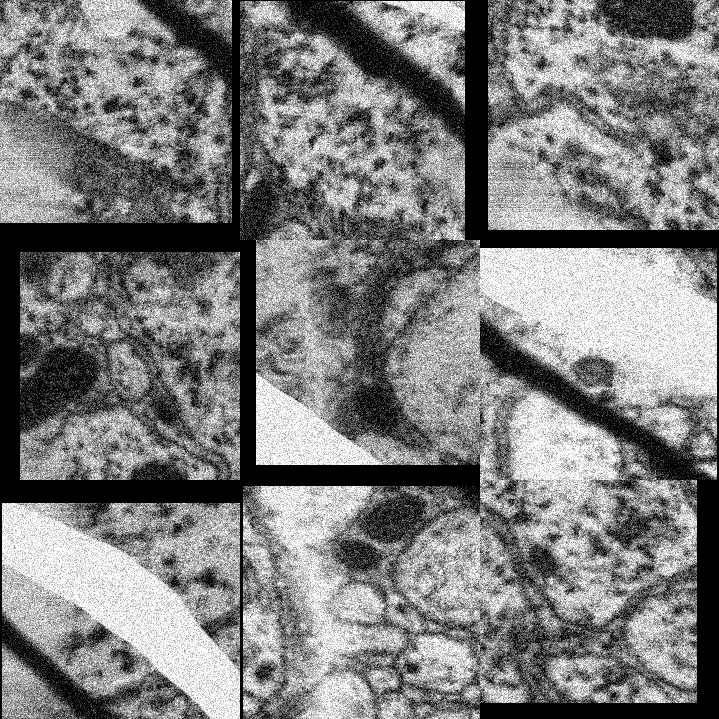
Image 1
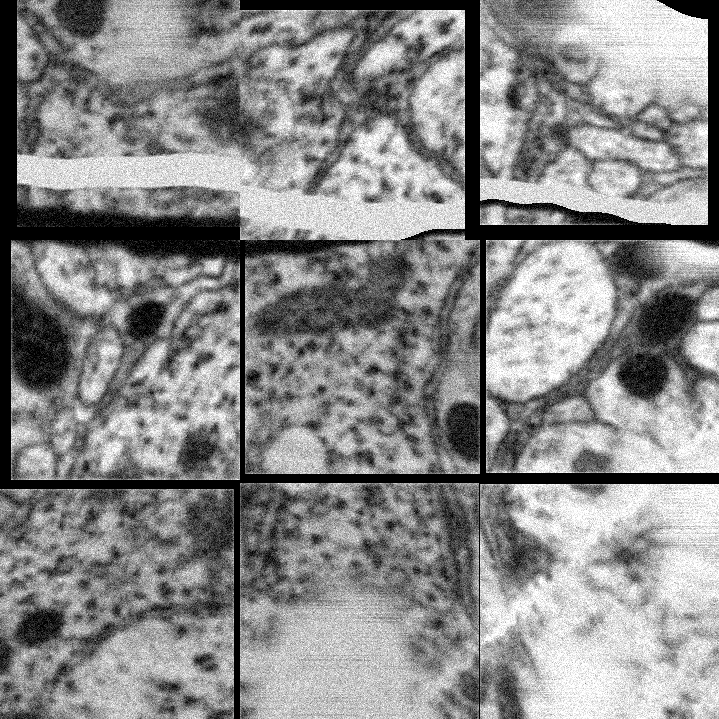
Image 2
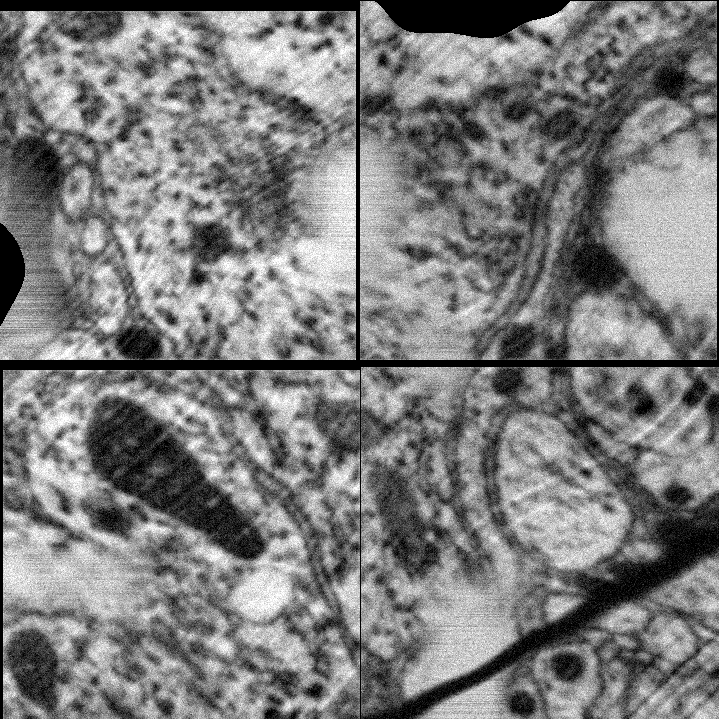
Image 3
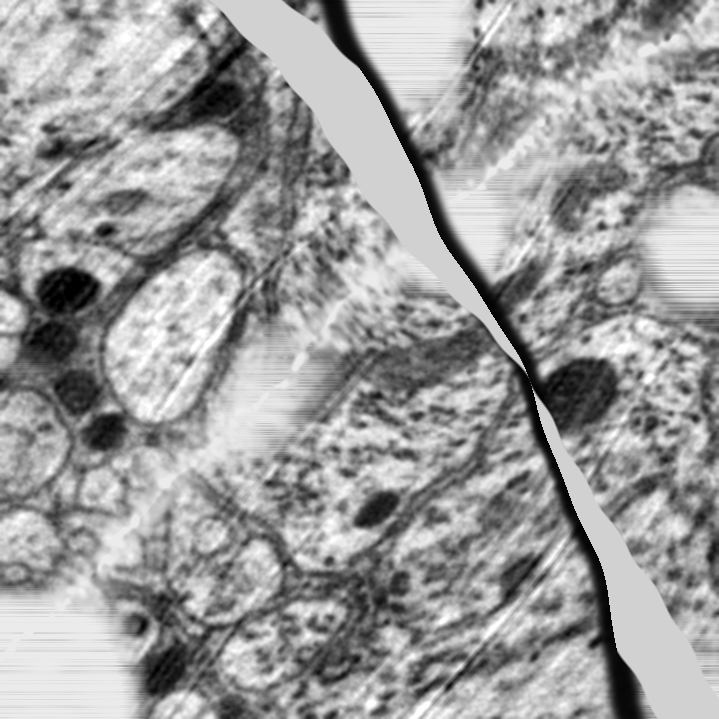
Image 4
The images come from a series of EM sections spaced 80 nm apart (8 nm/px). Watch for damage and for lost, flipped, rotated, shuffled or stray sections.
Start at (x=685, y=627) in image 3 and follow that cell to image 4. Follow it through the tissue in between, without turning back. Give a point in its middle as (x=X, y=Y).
(x=28, y=538)

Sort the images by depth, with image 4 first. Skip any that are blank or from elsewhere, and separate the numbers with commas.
4, 1, 2, 3

